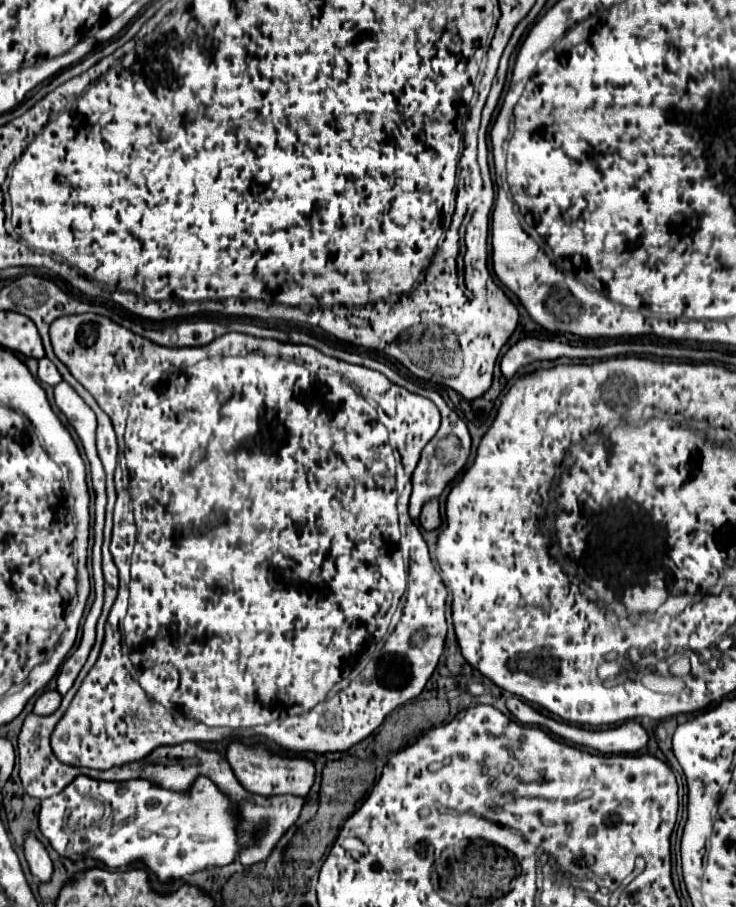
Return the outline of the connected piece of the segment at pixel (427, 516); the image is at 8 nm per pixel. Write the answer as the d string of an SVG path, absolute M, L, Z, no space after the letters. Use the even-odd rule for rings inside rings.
M428 501L420 513L420 525L424 529L436 529L440 525L440 511L438 511L438 501Z

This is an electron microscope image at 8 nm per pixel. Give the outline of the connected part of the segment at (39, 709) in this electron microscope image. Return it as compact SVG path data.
M44 691L34 703L34 713L50 715L60 707L60 701L62 701L62 695L58 691Z

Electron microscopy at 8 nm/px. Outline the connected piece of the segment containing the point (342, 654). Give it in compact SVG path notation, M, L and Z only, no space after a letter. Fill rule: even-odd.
M80 313L58 317L50 327L50 339L56 357L70 369L74 379L96 399L96 403L112 417L112 425L118 439L122 439L124 435L124 445L119 448L119 458L127 469L128 480L123 480L122 487L116 487L117 499L113 511L110 552L118 567L119 576L128 576L128 580L132 563L132 585L128 585L132 589L132 605L128 605L124 625L108 623L106 639L98 661L82 681L68 711L64 713L64 717L52 733L52 751L60 761L64 761L66 765L106 771L144 759L146 755L150 755L150 751L158 749L160 745L178 745L186 741L212 743L233 736L239 739L253 738L253 735L266 737L268 741L274 741L282 751L292 753L312 751L322 755L328 751L346 751L377 730L390 711L420 695L444 649L444 603L448 595L446 585L442 583L440 575L436 573L430 561L422 533L408 513L414 467L420 459L420 451L436 435L440 427L440 413L432 401L414 395L404 387L398 387L374 369L328 357L310 345L282 343L276 339L260 339L244 333L228 333L202 347L176 349L156 345L104 315ZM395 445L401 462L400 474L396 474ZM404 593L404 621L396 625L396 629L390 633L390 639L386 639L380 647L382 637L389 632L392 616L396 611L394 605L400 603Z

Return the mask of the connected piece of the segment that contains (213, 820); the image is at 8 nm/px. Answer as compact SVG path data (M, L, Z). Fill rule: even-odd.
M78 775L68 785L68 789L64 789L64 793L58 793L56 797L48 797L42 801L38 819L40 831L46 835L46 839L60 855L70 859L78 859L84 855L84 859L100 861L106 869L118 869L134 861L144 861L146 867L150 867L162 881L168 881L172 877L180 879L182 875L190 875L212 865L216 867L228 865L238 857L240 851L240 847L236 845L236 837L232 833L238 823L236 815L232 813L232 805L228 797L220 793L218 787L206 777L200 777L188 795L180 795L174 791L152 787L146 781L126 781L124 785L94 781L86 775ZM164 831L174 831L176 835L166 837Z

